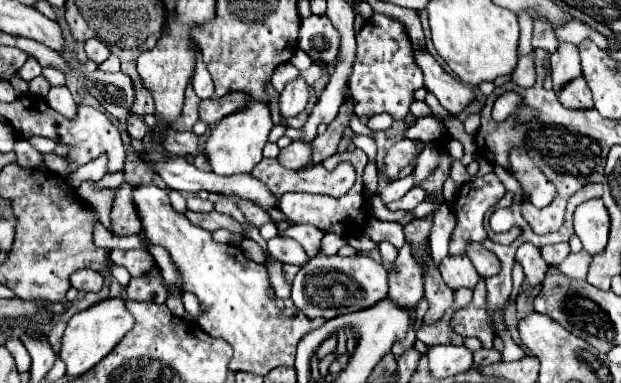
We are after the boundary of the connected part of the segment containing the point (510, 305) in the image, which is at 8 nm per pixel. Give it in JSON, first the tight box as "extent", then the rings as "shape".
{"extent":[504,300,532,356],"shape":[[[510,300],[506,301],[505,309],[504,309],[504,320],[505,323],[510,330],[510,334],[514,342],[523,348],[527,356],[532,356],[530,350],[522,343],[520,340],[518,331],[517,331],[517,308],[516,302],[511,302]]]}

